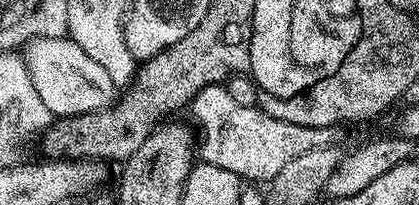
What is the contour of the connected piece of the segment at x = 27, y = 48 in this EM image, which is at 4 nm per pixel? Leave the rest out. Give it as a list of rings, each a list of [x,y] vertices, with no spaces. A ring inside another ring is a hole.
[[[41,36],[38,40],[29,41],[24,45],[23,59],[39,98],[43,98],[47,110],[51,110],[55,118],[98,112],[100,108],[108,108],[114,103],[115,89],[107,70],[103,70],[103,66],[99,66],[99,62],[94,62],[88,54],[83,54],[80,46],[65,36]]]

